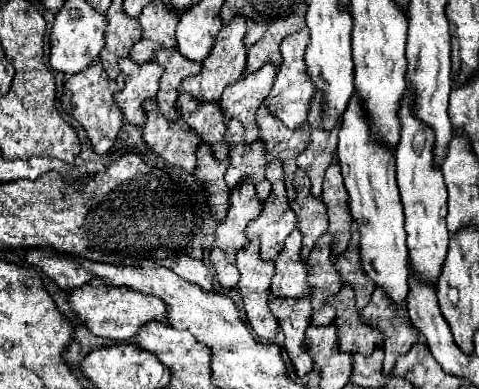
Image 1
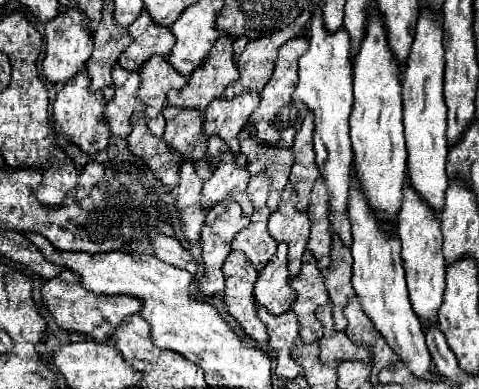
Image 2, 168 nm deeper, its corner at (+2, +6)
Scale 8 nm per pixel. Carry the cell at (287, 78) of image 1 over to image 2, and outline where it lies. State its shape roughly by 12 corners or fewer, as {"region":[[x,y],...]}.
{"region":[[308,39],[278,51],[276,67],[250,115],[254,139],[292,147],[308,107],[294,103],[298,59]]}

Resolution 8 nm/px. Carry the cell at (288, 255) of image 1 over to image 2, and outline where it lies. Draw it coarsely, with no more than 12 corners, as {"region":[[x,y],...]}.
{"region":[[278,245],[254,285],[254,301],[268,313],[290,311],[296,291]]}

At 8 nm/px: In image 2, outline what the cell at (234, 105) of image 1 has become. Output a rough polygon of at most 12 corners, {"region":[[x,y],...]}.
{"region":[[250,91],[212,101],[204,111],[206,137],[218,135],[238,151],[236,135],[260,95]]}

